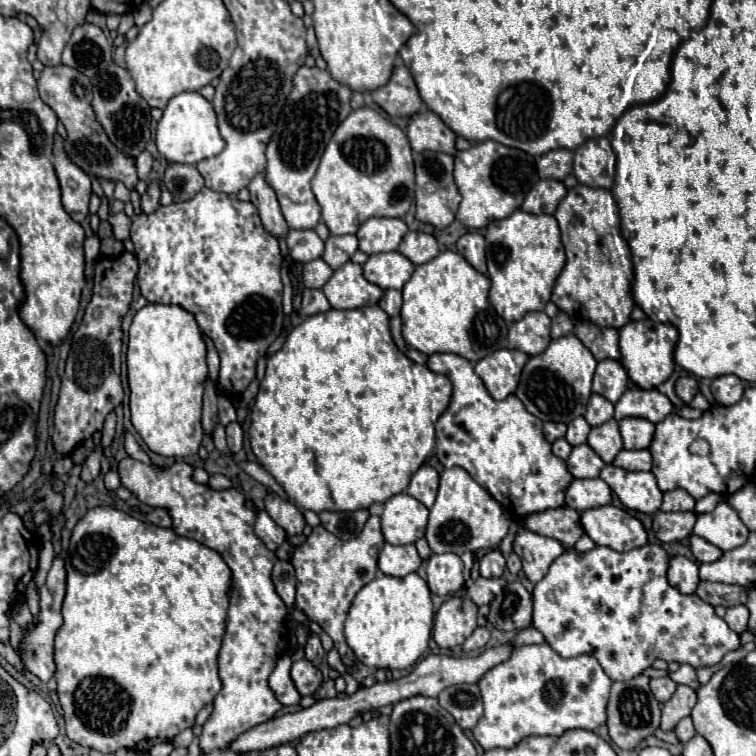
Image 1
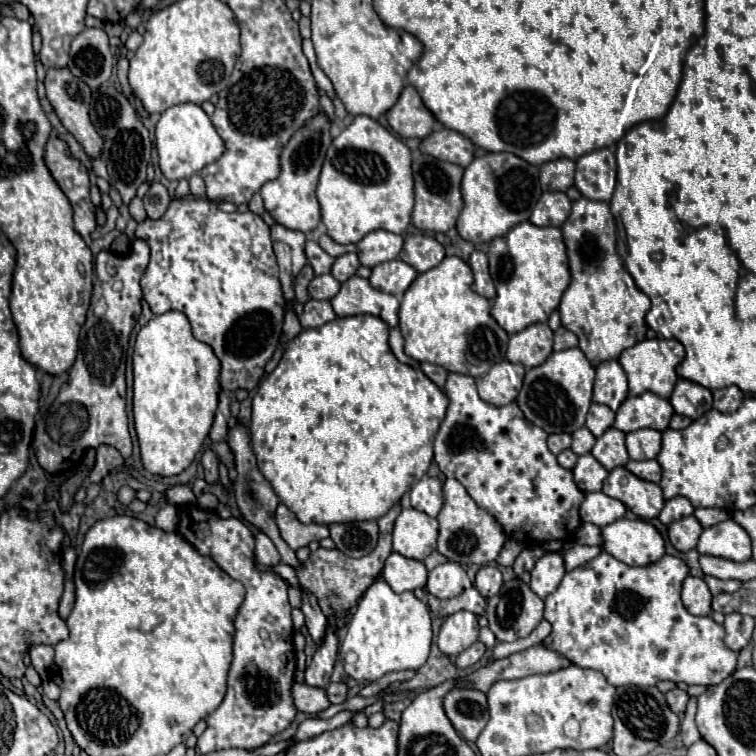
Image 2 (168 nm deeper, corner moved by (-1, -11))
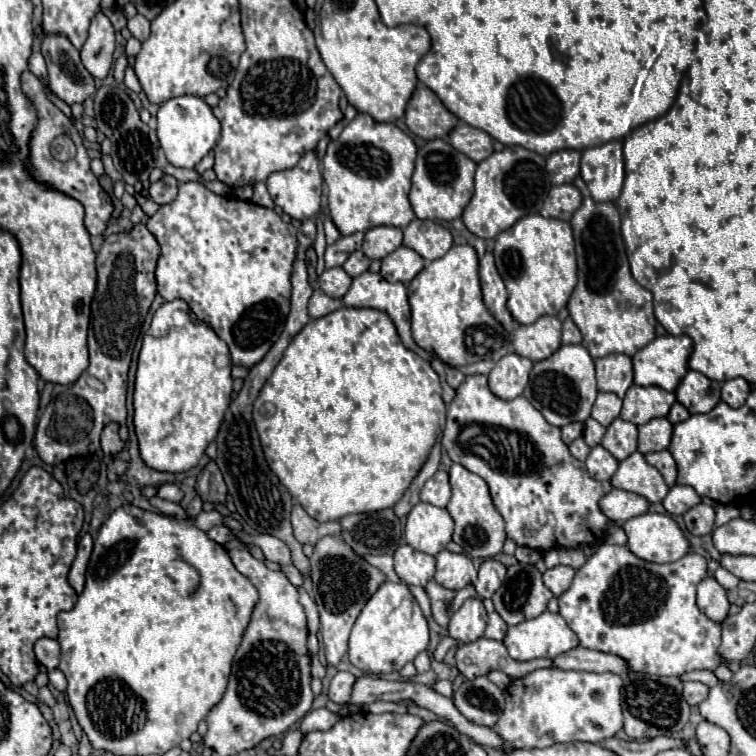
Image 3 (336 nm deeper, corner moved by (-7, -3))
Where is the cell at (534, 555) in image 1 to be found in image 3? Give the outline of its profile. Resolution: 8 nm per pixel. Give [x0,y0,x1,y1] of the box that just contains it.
[543,566,575,598]

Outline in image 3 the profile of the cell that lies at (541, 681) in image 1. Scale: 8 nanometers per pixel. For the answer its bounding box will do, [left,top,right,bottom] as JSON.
[495,668,623,748]

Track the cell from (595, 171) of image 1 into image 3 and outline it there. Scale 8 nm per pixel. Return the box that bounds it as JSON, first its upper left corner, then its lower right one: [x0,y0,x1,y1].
[581,142,625,202]

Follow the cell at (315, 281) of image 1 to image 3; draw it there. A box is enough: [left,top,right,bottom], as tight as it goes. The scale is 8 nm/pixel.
[319,268,353,300]

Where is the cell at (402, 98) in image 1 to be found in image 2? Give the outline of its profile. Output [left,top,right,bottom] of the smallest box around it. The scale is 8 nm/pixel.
[387,86,433,138]

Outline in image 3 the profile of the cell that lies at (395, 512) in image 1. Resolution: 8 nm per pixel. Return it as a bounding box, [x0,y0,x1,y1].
[405,502,453,554]

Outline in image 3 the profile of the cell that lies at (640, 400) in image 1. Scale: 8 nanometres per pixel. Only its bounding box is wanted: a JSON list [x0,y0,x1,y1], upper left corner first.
[621,384,675,426]

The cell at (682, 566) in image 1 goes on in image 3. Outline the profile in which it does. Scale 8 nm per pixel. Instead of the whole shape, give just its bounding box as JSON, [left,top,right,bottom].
[697,578,731,622]

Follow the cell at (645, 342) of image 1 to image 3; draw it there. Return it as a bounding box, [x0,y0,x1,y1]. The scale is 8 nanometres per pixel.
[633,336,693,392]

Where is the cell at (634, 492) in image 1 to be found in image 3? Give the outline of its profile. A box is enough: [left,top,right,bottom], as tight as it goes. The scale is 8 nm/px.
[611,452,669,502]

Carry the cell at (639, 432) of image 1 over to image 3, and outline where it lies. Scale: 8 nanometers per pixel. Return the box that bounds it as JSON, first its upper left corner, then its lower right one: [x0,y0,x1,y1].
[637,418,673,454]

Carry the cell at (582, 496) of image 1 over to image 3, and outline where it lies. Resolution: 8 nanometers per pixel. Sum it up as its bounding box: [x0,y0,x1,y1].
[599,488,651,522]

